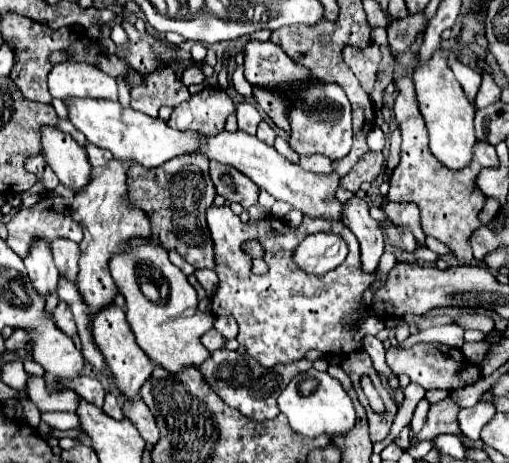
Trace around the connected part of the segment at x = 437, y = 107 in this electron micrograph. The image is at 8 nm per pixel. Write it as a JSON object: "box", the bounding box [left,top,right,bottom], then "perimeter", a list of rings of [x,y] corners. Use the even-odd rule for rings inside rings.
{"box":[413,54,477,170],"perimeter":[[[437,54],[427,64],[415,66],[413,84],[415,84],[415,94],[419,100],[421,114],[429,130],[431,154],[447,168],[453,168],[453,170],[465,168],[473,158],[473,146],[477,144],[475,126],[473,126],[475,108],[469,104],[469,100],[463,94],[463,88],[459,86],[453,72],[445,64],[445,56]]]}

